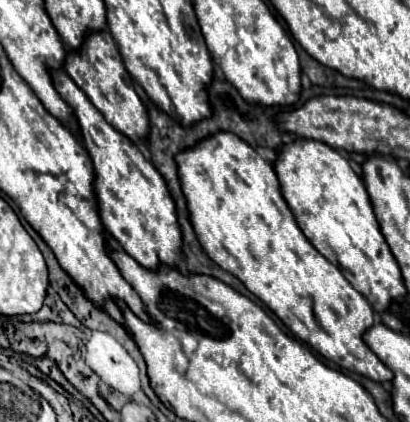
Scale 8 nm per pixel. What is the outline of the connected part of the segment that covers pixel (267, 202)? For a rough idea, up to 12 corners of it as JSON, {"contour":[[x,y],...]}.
{"contour":[[220,132],[176,162],[204,252],[326,360],[394,374],[278,176]]}

